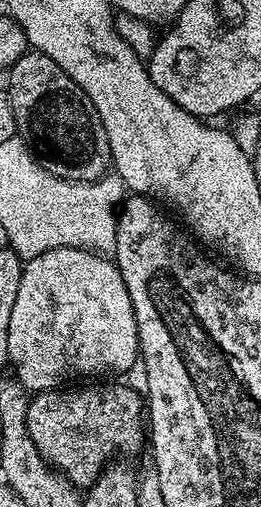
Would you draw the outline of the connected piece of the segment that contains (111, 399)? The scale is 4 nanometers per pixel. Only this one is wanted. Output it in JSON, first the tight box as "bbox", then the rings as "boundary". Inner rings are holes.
{"bbox":[27,382,147,489],"boundary":[[[89,382],[86,388],[62,386],[38,392],[27,406],[27,434],[45,461],[78,489],[88,489],[120,452],[137,452],[147,444],[147,404],[128,384]]]}

